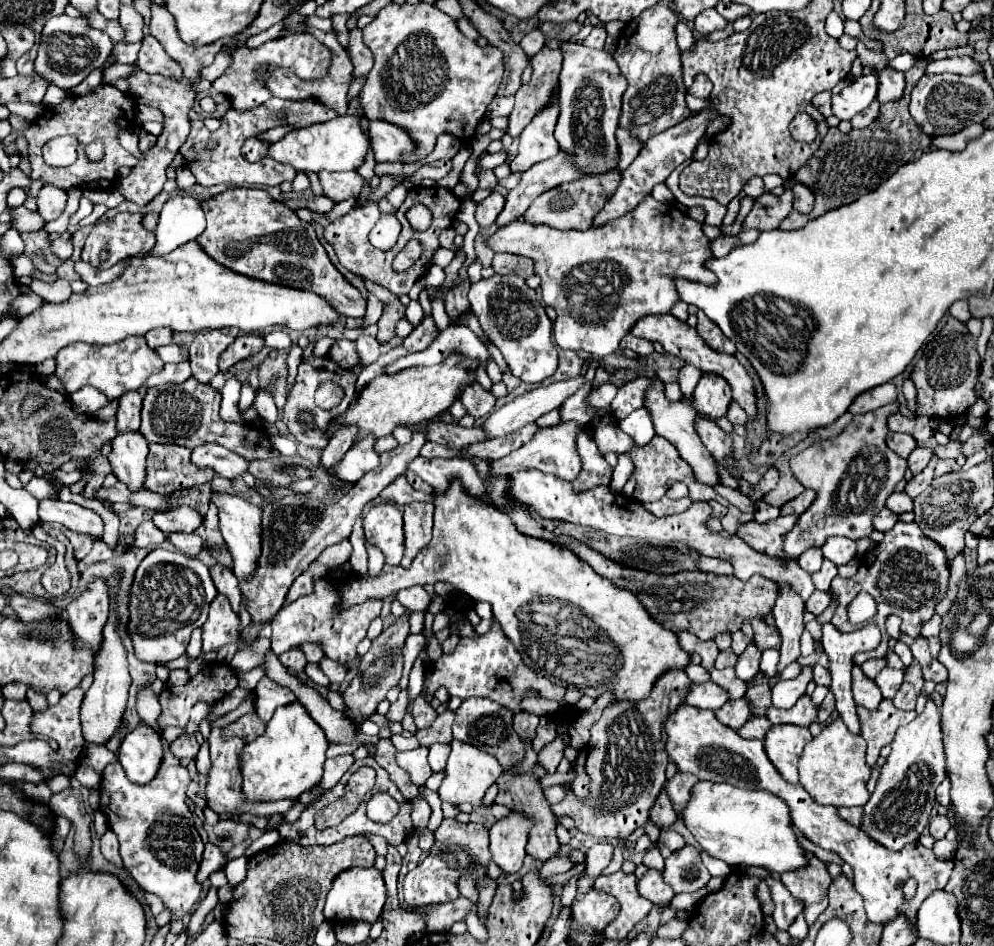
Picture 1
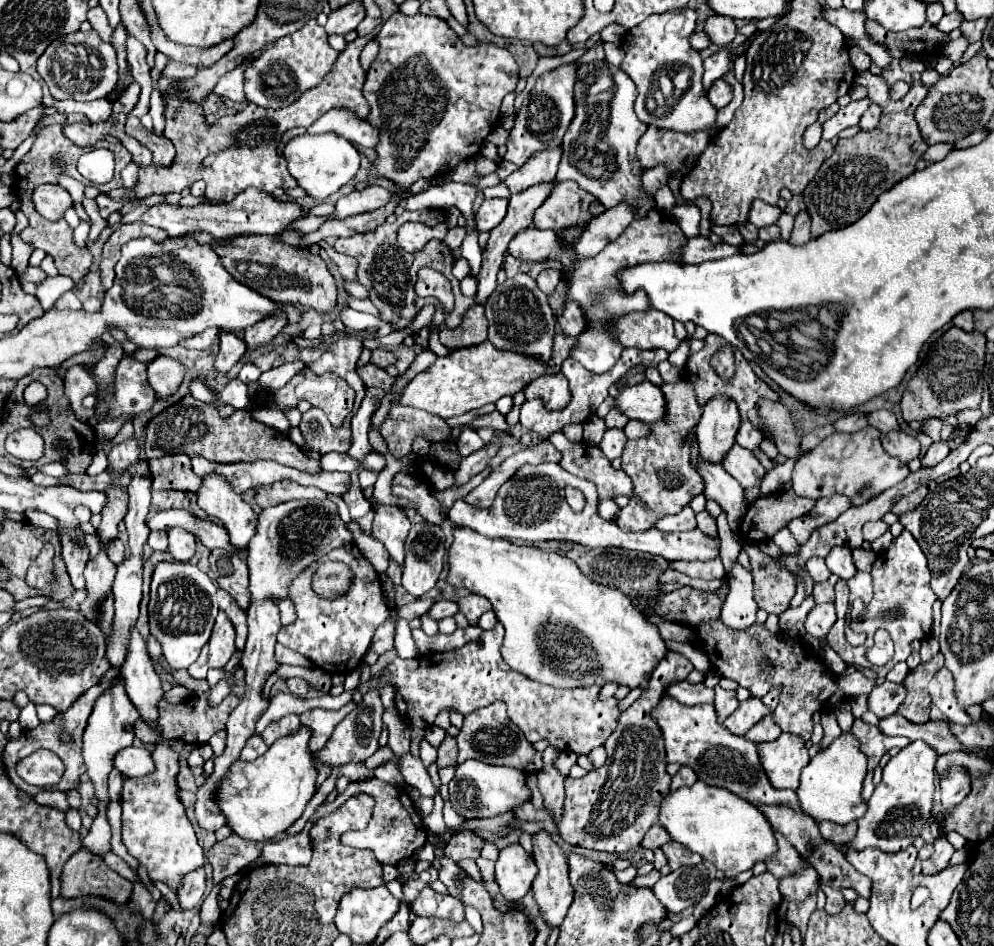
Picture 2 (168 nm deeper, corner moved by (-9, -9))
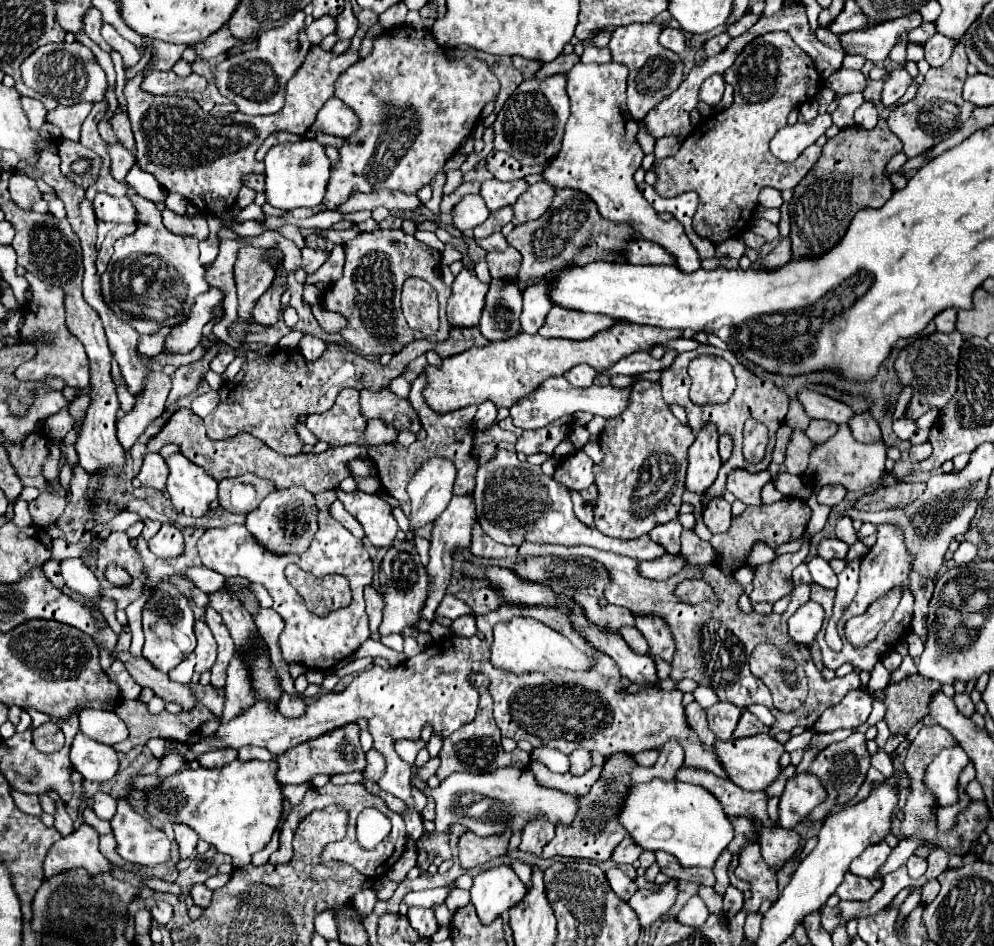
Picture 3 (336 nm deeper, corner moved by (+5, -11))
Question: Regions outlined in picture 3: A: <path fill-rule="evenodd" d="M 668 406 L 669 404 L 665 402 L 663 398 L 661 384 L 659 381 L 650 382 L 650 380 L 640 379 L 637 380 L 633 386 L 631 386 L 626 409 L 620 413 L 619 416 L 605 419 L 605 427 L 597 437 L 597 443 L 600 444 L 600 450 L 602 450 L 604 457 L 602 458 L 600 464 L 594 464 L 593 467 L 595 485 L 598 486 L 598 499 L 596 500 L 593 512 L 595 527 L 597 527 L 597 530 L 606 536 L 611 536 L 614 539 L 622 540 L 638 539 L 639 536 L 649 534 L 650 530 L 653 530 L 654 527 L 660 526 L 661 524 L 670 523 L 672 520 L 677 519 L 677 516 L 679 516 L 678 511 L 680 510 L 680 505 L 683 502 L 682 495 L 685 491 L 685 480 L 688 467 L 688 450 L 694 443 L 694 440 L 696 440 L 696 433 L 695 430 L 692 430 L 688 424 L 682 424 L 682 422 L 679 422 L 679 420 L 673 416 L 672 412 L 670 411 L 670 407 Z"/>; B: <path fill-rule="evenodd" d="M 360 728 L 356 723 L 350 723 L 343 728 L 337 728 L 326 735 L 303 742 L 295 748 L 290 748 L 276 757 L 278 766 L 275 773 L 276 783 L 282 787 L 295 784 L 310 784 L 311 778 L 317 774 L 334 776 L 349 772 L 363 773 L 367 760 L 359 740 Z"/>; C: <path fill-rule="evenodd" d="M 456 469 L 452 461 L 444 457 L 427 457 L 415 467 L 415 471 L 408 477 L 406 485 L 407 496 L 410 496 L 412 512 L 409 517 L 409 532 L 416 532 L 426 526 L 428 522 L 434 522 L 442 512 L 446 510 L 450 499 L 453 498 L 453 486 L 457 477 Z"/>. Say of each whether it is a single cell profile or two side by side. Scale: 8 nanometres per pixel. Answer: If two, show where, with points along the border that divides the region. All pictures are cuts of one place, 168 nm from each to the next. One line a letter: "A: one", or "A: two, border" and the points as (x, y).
A: one
B: one
C: one

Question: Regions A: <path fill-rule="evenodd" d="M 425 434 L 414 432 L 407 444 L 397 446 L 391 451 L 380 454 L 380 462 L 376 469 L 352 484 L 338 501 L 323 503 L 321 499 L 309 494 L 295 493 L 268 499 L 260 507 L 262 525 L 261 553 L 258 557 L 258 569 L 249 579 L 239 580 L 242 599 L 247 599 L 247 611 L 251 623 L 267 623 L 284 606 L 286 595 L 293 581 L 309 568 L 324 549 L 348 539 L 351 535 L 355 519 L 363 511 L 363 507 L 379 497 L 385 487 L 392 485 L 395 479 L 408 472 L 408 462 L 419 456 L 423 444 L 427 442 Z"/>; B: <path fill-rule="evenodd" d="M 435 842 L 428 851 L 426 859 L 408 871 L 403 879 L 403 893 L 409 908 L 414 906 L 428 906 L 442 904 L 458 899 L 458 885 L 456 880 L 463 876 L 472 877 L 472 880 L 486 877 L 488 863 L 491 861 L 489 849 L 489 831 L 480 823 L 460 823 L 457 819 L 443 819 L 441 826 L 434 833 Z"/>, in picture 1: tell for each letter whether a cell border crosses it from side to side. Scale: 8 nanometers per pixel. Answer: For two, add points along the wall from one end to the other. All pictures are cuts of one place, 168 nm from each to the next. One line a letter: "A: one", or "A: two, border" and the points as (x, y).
A: one
B: one

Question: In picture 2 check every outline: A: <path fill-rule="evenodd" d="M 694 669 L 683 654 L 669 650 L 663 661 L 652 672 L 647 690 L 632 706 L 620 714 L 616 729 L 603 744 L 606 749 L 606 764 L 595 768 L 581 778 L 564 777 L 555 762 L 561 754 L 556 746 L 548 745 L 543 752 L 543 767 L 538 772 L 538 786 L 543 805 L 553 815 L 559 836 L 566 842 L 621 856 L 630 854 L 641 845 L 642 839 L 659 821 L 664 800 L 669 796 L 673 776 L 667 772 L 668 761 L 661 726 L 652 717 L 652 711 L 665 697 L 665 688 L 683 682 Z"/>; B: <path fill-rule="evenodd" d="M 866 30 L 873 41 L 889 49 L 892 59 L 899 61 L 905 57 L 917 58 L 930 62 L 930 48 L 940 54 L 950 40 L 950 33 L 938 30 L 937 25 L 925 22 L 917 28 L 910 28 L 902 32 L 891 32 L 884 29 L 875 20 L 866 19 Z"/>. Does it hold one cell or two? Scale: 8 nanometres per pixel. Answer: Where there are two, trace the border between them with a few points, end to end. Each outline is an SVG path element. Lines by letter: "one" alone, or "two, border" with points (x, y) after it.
A: two, border (566, 777), (564, 781), (562, 812), (556, 822)
B: one

